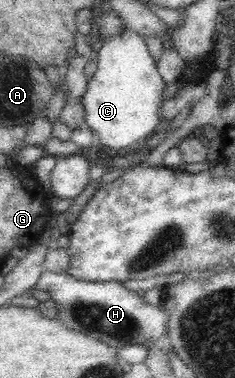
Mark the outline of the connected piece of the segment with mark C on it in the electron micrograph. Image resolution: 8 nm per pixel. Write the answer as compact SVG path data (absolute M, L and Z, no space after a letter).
M125 28L120 35L97 46L95 55L97 69L81 96L84 122L93 131L98 145L111 149L113 154L120 154L149 139L164 122L160 106L166 86L143 37L136 32Z

